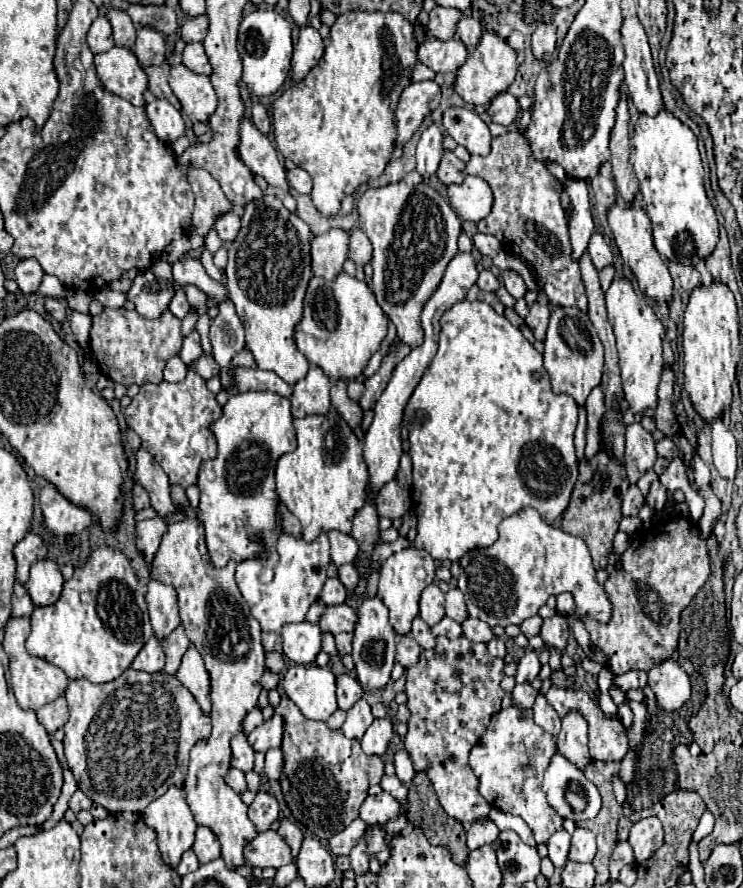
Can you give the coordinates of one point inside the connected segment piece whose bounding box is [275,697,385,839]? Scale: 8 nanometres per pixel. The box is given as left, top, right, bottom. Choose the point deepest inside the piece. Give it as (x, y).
(325, 778)

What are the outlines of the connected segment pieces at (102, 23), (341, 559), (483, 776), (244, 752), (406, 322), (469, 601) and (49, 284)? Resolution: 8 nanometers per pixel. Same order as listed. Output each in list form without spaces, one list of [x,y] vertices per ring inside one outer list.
[[[99,15],[87,33],[87,45],[93,53],[103,53],[109,51],[115,43],[113,43],[113,33],[111,33],[111,25],[107,21],[105,15]]]
[[[329,531],[329,545],[331,545],[331,561],[339,567],[345,563],[353,563],[361,567],[359,559],[359,541],[355,541],[351,535],[339,533],[339,531]]]
[[[511,705],[491,719],[487,731],[481,735],[481,741],[469,755],[469,765],[479,779],[479,793],[485,797],[485,801],[505,813],[523,817],[537,843],[547,843],[555,831],[563,829],[563,819],[547,803],[541,789],[543,773],[555,751],[555,739],[535,725],[533,711]]]
[[[241,733],[241,741],[231,741],[231,749],[233,749],[233,759],[231,759],[231,765],[235,769],[241,769],[241,771],[251,771],[253,769],[253,755],[255,751],[249,747],[247,743],[247,737]]]
[[[405,181],[391,183],[379,189],[367,189],[357,199],[357,213],[359,225],[373,243],[373,291],[381,309],[391,317],[397,327],[397,337],[405,345],[419,347],[423,343],[423,329],[421,329],[421,309],[429,301],[431,293],[439,287],[447,263],[457,253],[457,237],[461,233],[461,221],[449,207],[449,203],[427,183],[407,185]]]
[[[531,507],[503,519],[499,525],[499,539],[487,549],[465,553],[459,563],[459,589],[465,595],[465,605],[471,615],[461,623],[461,627],[469,641],[491,641],[491,627],[507,627],[511,623],[521,625],[525,619],[537,615],[549,595],[563,591],[575,595],[575,617],[583,619],[589,615],[601,623],[611,619],[611,603],[605,597],[603,587],[595,581],[595,567],[585,541],[547,525]]]
[[[45,274],[38,293],[46,297],[64,298],[68,289],[53,275]]]

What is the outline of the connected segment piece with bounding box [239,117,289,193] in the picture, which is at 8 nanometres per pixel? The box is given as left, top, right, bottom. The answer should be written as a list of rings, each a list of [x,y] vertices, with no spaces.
[[[243,117],[239,137],[239,155],[245,161],[245,165],[255,175],[261,175],[271,187],[281,187],[285,193],[289,193],[285,167],[279,163],[273,143],[267,139],[267,135],[259,133],[259,129],[251,123],[249,117]]]

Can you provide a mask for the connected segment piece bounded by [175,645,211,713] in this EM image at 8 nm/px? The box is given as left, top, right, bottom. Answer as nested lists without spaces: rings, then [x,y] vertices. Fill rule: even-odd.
[[[191,645],[191,649],[187,649],[187,653],[181,659],[181,665],[175,673],[175,677],[191,691],[191,695],[197,699],[197,703],[201,705],[201,709],[205,713],[211,711],[211,701],[209,701],[209,673],[203,665],[203,657],[199,655],[199,651]]]

